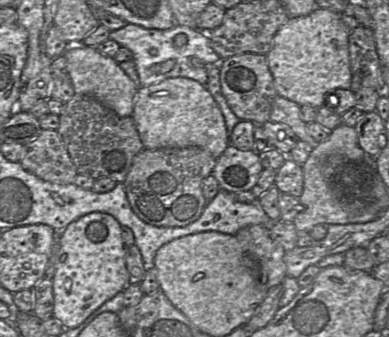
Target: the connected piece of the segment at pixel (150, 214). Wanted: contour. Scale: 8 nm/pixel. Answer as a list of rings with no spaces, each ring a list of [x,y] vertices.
[[[199,147],[143,149],[135,156],[124,181],[131,209],[143,222],[157,227],[186,227],[197,221],[208,203],[203,195],[203,182],[212,174],[216,160],[209,151]]]

